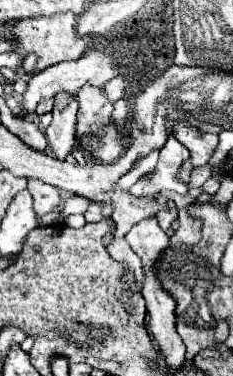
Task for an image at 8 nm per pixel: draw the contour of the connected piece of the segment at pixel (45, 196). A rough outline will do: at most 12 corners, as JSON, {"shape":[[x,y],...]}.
{"shape":[[26,179],[38,217],[56,211],[60,189],[38,179]]}

